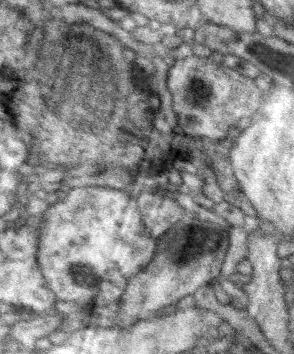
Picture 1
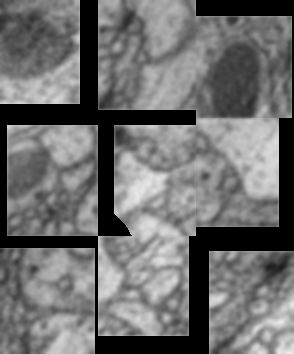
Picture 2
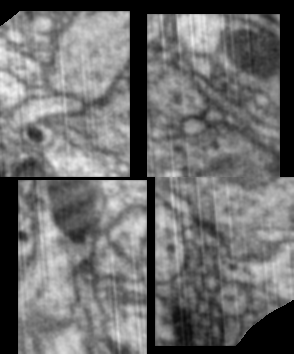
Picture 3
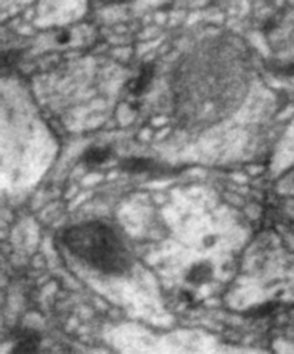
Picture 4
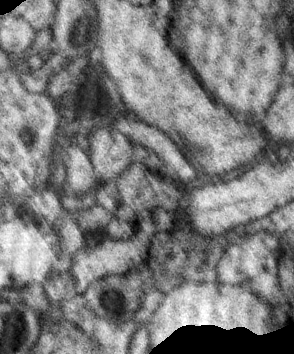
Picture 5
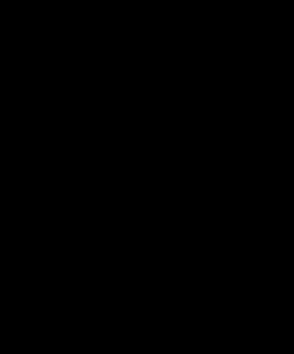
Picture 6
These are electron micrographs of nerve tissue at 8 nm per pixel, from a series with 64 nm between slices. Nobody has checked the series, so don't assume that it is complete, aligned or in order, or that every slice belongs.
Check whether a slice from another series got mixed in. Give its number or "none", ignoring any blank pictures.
5

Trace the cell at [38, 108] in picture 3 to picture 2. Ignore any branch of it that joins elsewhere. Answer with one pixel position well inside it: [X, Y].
[137, 315]

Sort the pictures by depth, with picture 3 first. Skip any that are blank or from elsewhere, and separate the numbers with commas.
3, 2, 4, 1

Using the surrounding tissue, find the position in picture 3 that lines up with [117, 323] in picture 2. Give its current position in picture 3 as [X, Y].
[48, 121]

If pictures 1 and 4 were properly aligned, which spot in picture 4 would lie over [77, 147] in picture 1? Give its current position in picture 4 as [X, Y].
[211, 146]

